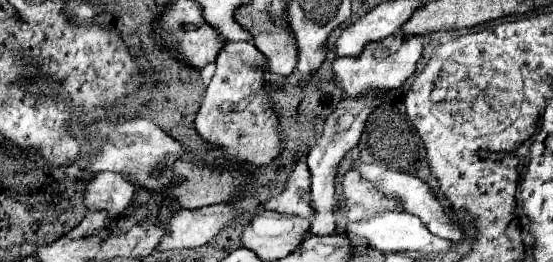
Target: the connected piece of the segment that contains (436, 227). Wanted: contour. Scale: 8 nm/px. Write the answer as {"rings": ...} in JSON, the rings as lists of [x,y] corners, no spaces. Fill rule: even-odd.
{"rings":[[[354,165],[356,171],[362,173],[364,179],[372,181],[380,191],[384,191],[384,195],[390,195],[390,197],[396,197],[400,199],[404,205],[406,205],[406,211],[412,213],[412,215],[418,215],[422,219],[422,223],[438,237],[444,237],[444,239],[450,239],[454,243],[462,243],[464,241],[464,231],[460,229],[460,223],[456,223],[454,219],[450,219],[446,213],[444,213],[444,207],[440,203],[440,199],[436,197],[436,193],[432,193],[430,185],[426,181],[422,181],[420,177],[416,175],[408,175],[408,173],[400,173],[400,171],[392,171],[392,169],[386,169],[384,165]]]}

